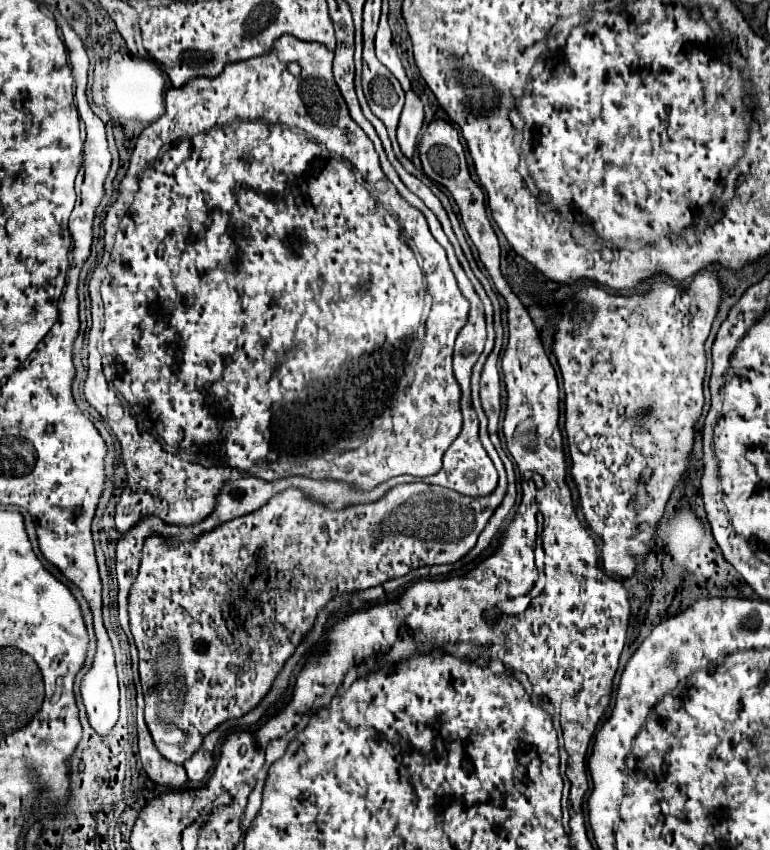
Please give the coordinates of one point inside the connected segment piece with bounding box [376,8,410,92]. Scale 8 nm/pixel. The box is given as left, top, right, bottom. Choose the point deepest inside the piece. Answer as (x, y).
(386, 51)

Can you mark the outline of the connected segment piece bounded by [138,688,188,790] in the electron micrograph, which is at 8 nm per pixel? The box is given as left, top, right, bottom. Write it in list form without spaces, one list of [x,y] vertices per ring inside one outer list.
[[[138,688],[138,746],[140,746],[140,760],[144,766],[144,772],[148,774],[148,778],[162,786],[162,788],[170,788],[170,790],[178,790],[184,788],[188,778],[186,778],[186,770],[184,766],[172,764],[166,758],[162,758],[152,742],[152,736],[144,724],[144,716],[142,716],[142,694]]]

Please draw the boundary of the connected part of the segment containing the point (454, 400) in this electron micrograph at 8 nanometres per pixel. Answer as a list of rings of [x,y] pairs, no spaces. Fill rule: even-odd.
[[[282,36],[268,56],[234,62],[228,64],[216,78],[194,78],[182,88],[170,88],[166,92],[164,116],[150,124],[136,140],[128,174],[120,186],[122,190],[118,202],[122,208],[126,208],[128,204],[128,210],[124,214],[122,208],[108,208],[104,220],[106,254],[92,272],[88,283],[92,327],[88,336],[88,378],[84,384],[84,394],[90,406],[94,406],[102,414],[102,418],[122,444],[122,462],[128,480],[116,504],[116,528],[120,532],[132,528],[146,514],[160,516],[168,524],[190,526],[194,522],[200,522],[214,510],[214,498],[226,480],[254,472],[258,474],[258,470],[262,468],[270,468],[270,478],[282,478],[288,474],[302,474],[310,478],[338,478],[354,484],[360,490],[372,490],[376,484],[396,474],[430,476],[442,468],[442,454],[462,428],[460,386],[452,374],[452,348],[456,334],[466,324],[468,300],[460,294],[446,254],[442,246],[432,238],[424,214],[412,208],[396,192],[394,184],[388,178],[384,178],[380,186],[376,180],[366,182],[368,174],[380,174],[382,168],[374,144],[348,114],[348,106],[332,78],[332,58],[334,54],[318,42],[302,42],[292,36]],[[288,62],[300,62],[300,78],[288,72]],[[426,292],[432,296],[432,310],[426,320],[426,336],[420,360],[415,367],[412,362],[412,370],[404,370],[402,366],[396,370],[396,350],[410,350],[410,344],[420,344],[416,330],[420,326]],[[384,344],[386,364],[376,364],[376,356],[384,348]],[[102,349],[114,370],[110,382],[102,374],[102,355],[99,352]],[[372,384],[374,388],[378,384],[390,384],[390,388],[394,388],[390,390],[388,404],[382,402],[378,412],[368,408]],[[116,410],[124,410],[120,420],[116,420]],[[418,430],[428,430],[428,436],[418,438]]]

